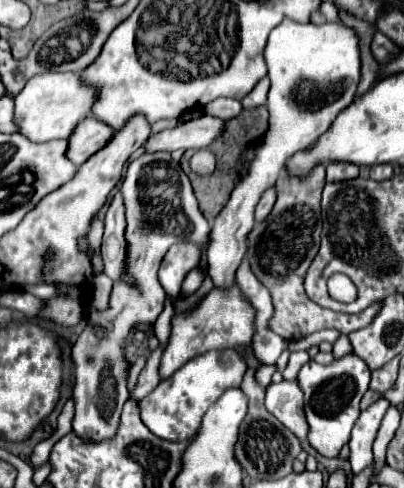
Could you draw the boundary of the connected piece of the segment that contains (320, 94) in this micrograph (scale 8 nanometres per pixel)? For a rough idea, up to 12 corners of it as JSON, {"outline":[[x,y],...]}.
{"outline":[[286,19],[268,39],[266,131],[212,221],[208,275],[234,283],[262,193],[360,81],[358,35]]}

